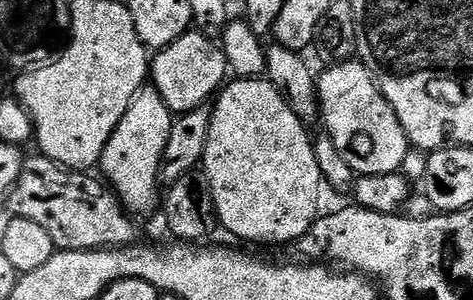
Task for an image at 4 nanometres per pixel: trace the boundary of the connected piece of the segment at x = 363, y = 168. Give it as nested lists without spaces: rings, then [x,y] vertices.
[[[351,59],[348,61],[339,61],[331,64],[330,69],[326,69],[317,78],[318,82],[318,103],[320,106],[320,121],[324,126],[326,124],[325,132],[332,139],[332,143],[336,143],[336,151],[340,151],[340,155],[344,155],[344,159],[354,168],[355,174],[358,175],[384,175],[385,173],[397,173],[401,170],[404,163],[405,153],[411,149],[410,140],[406,138],[404,127],[400,127],[400,119],[396,119],[396,111],[392,111],[392,107],[388,103],[388,99],[384,99],[384,95],[380,91],[380,87],[374,82],[374,77],[367,71],[366,66],[362,64],[361,60]]]

